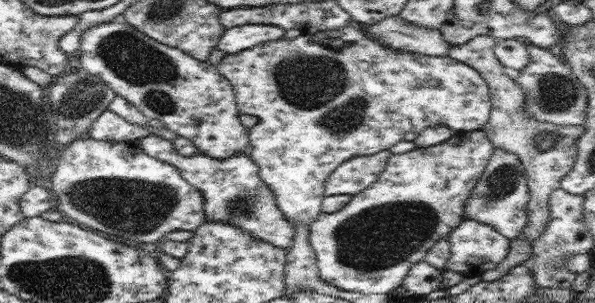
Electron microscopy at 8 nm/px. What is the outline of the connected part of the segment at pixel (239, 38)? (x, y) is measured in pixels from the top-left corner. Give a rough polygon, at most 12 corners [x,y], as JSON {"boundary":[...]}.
{"boundary":[[246,23],[225,29],[217,48],[238,54],[280,40],[279,26]]}

